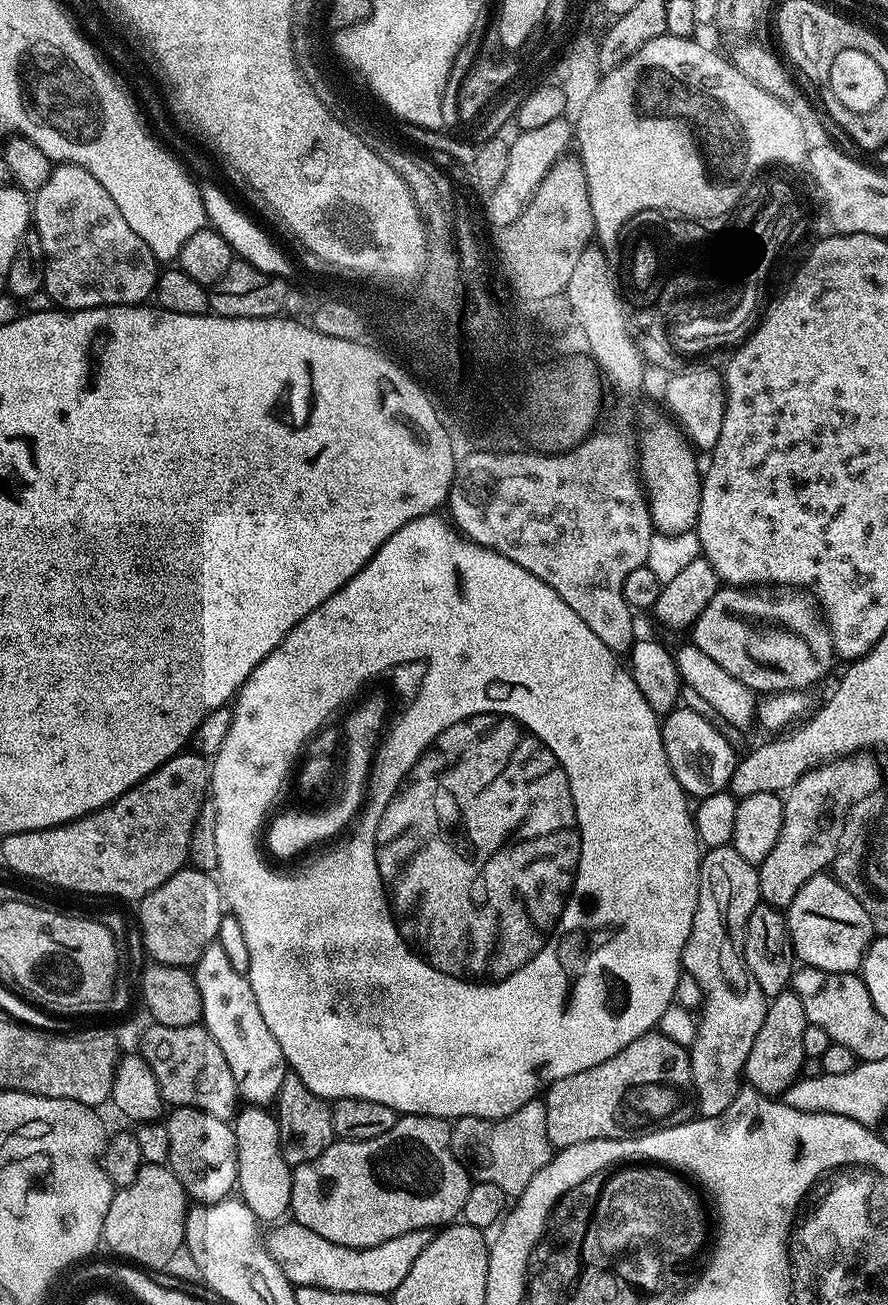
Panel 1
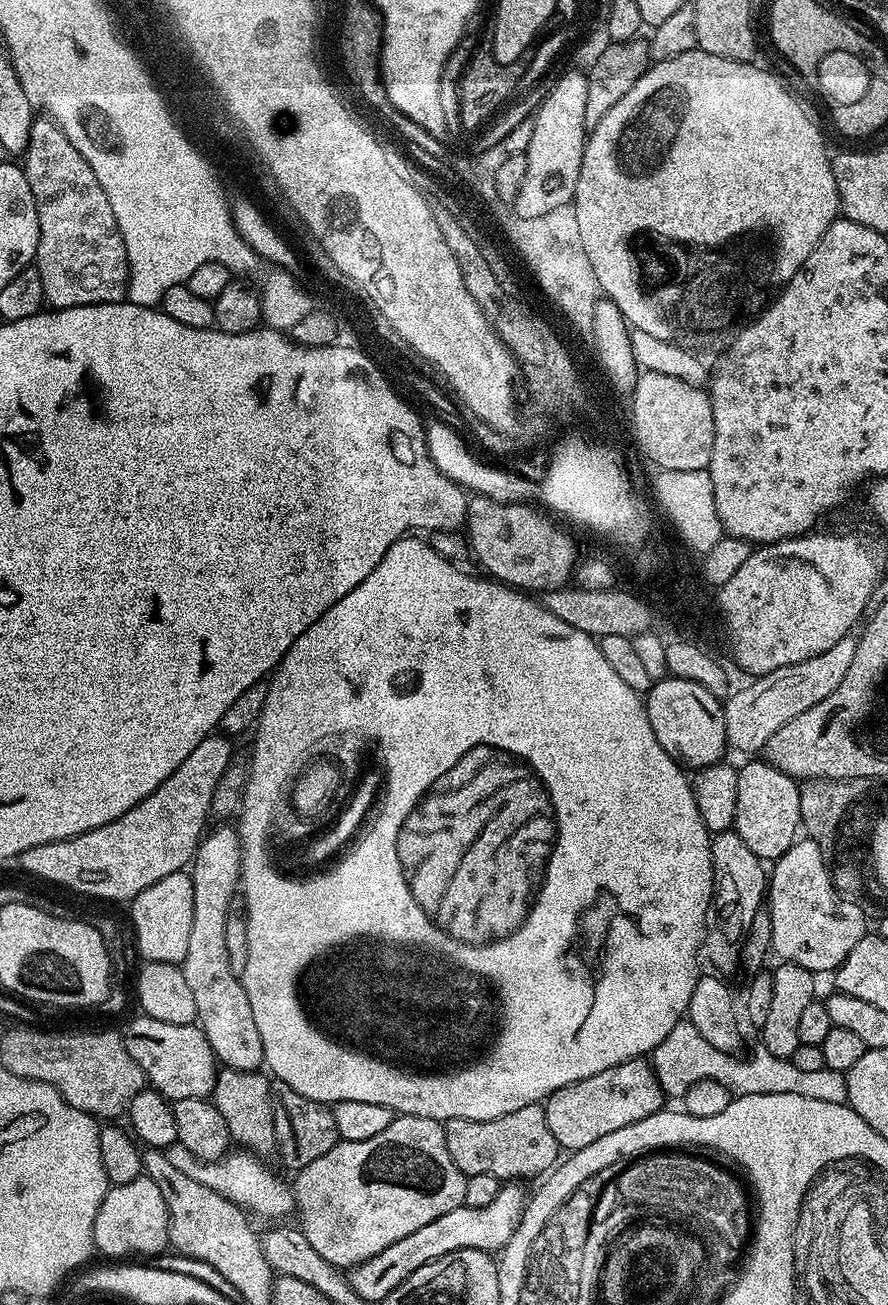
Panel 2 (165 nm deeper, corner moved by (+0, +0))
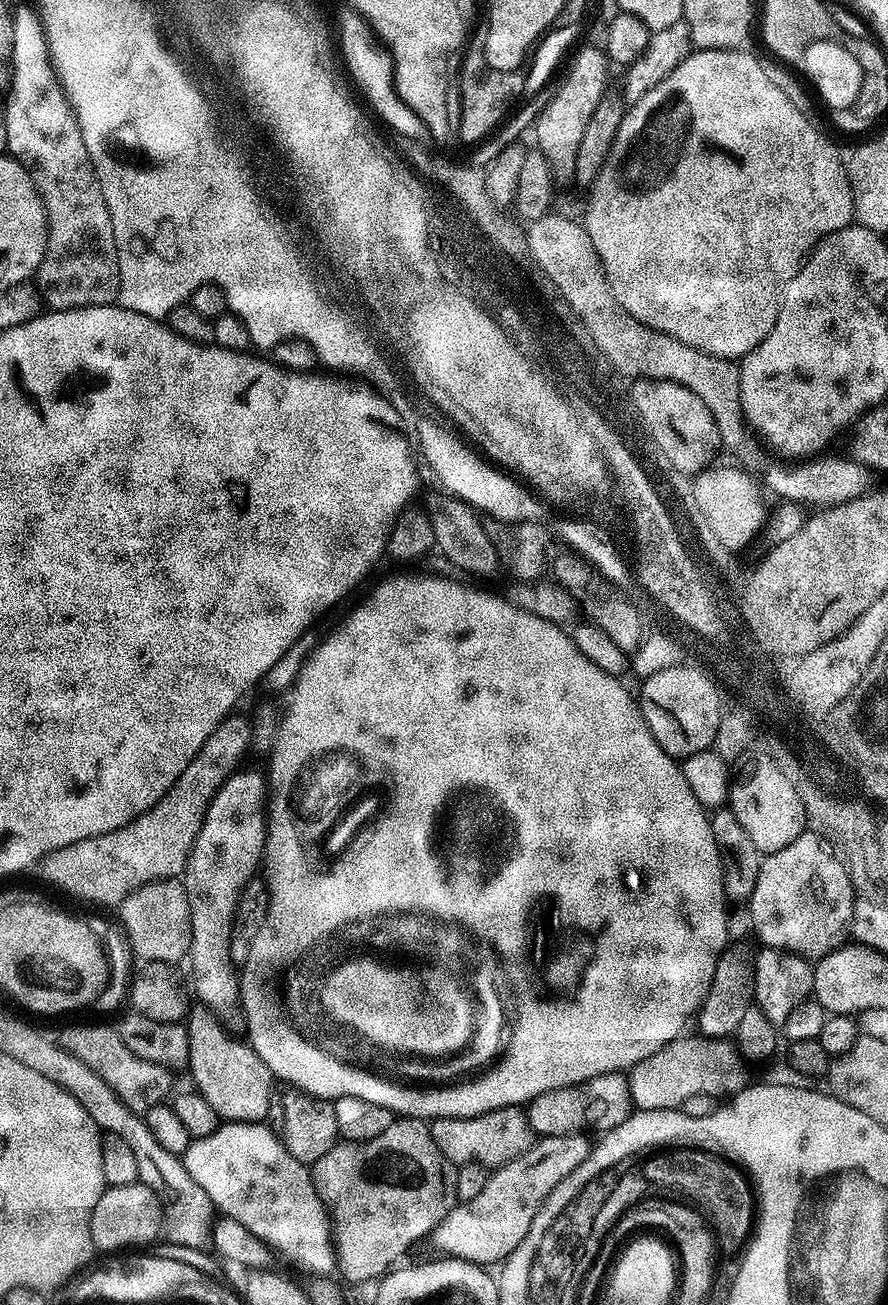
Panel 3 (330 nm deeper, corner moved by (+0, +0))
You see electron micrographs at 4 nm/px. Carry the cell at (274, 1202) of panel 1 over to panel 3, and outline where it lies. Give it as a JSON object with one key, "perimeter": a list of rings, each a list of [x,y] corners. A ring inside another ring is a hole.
{"perimeter":[[[208,1006],[193,1007],[186,1016],[190,1054],[187,1071],[192,1071],[195,1091],[200,1093],[220,1116],[221,1121],[234,1124],[259,1124],[267,1121],[274,1095],[274,1077],[253,1050],[251,1043],[235,1040]]]}

